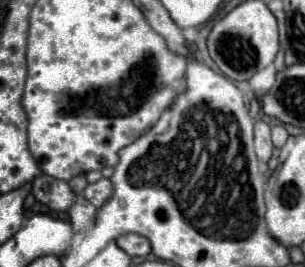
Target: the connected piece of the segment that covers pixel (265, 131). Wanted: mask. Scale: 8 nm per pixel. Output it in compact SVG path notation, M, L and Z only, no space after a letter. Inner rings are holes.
M257 120L257 124L255 124L255 154L263 162L267 162L271 158L271 154L273 154L271 128L263 120Z

